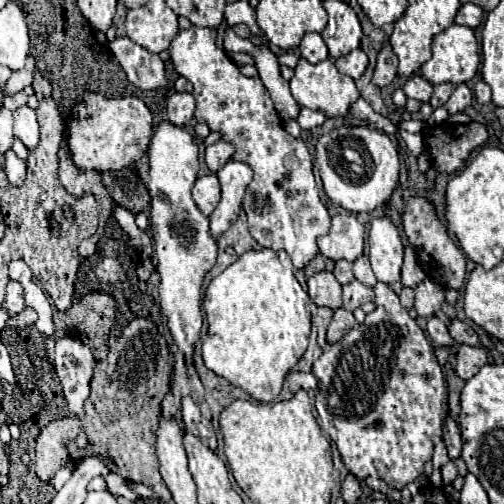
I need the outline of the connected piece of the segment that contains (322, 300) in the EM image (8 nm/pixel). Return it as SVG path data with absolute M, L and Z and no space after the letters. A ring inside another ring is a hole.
M319 272L307 280L309 298L317 306L327 306L331 310L341 308L341 284L331 272Z

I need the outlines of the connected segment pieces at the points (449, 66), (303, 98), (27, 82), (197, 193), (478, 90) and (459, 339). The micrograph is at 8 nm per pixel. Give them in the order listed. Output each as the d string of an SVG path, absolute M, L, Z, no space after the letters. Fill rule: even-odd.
M453 24L433 38L433 56L421 66L421 76L431 84L463 84L477 74L479 60L473 30Z
M299 60L295 68L295 76L291 78L291 94L297 100L299 106L319 110L327 118L337 118L337 116L347 116L351 104L359 98L359 90L355 88L355 82L351 76L341 74L331 60L323 60L319 64L309 64L307 60Z
M29 56L25 68L19 70L19 72L13 72L11 78L7 80L7 84L5 84L5 94L13 96L13 94L25 90L27 86L31 86L31 82L33 82L33 72L35 72L35 62L33 62L33 58Z
M215 174L197 178L193 186L193 200L205 216L209 216L215 210L215 206L221 200L221 188L219 188L219 180Z
M479 80L479 82L475 84L475 98L477 98L477 102L481 102L481 104L491 102L491 88L489 88L483 80Z
M453 320L451 322L449 334L453 336L453 340L457 344L467 344L467 346L475 346L475 348L481 346L481 340L479 340L477 332L471 326L467 326L465 322L461 322L461 320Z

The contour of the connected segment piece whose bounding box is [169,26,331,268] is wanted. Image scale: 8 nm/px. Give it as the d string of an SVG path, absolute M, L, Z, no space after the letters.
M191 26L189 30L181 30L169 46L171 60L175 64L175 70L195 86L193 96L197 102L197 108L195 108L197 122L207 124L211 132L219 132L221 140L231 142L235 146L231 160L245 162L253 170L253 182L247 186L247 192L243 198L243 210L247 214L251 236L263 248L271 248L275 252L285 250L291 256L295 268L305 268L319 254L317 238L327 234L331 228L331 216L319 198L317 182L313 176L311 154L303 140L297 140L297 144L293 144L293 136L283 128L283 122L279 120L279 114L263 82L259 78L243 76L239 72L239 66L227 54L223 54L223 50L215 44L215 38L217 38L217 30L213 28Z

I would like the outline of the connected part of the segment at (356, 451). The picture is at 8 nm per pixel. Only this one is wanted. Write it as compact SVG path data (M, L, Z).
M379 282L375 286L375 312L367 314L365 322L355 326L347 336L343 336L339 342L331 344L329 350L325 350L321 354L319 360L313 362L313 374L315 378L319 380L319 386L317 386L317 396L315 396L315 408L319 412L319 418L321 418L321 428L331 436L331 440L337 444L337 450L341 454L341 460L343 464L347 466L347 470L359 478L359 480L365 480L367 476L375 476L375 478L381 478L383 482L387 482L389 488L397 488L401 490L403 486L415 482L421 474L423 474L423 464L427 460L431 460L433 456L433 446L441 440L441 428L443 428L443 398L447 394L447 384L443 380L443 372L439 368L439 362L433 354L433 346L429 344L429 340L425 338L423 330L417 326L417 322L407 314L407 310L401 306L397 294L383 282Z

